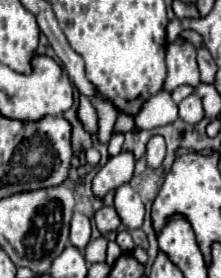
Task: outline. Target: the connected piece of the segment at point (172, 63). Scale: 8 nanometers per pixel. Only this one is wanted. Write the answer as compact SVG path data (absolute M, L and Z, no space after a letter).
M176 38L166 48L166 64L168 64L168 78L164 84L164 90L172 92L174 88L182 84L198 86L200 84L200 72L196 64L196 48L184 40Z

